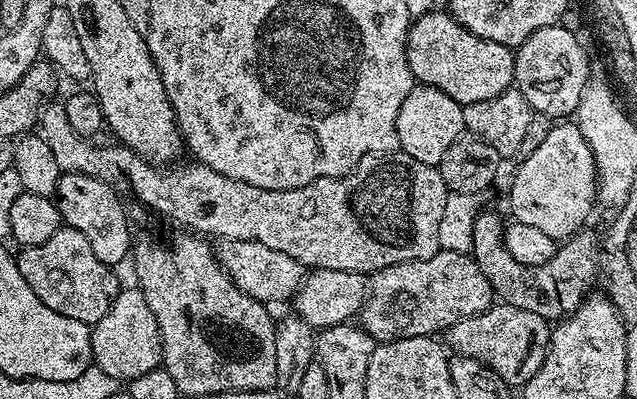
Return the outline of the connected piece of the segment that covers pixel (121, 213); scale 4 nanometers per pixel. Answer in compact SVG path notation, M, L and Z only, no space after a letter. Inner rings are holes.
M60 173L59 189L53 195L64 223L81 232L81 236L89 240L97 260L112 268L118 267L118 262L123 262L126 258L128 261L133 250L133 237L131 238L131 226L127 223L127 210L123 207L119 194L120 191L116 187L93 176Z

